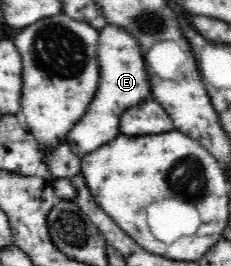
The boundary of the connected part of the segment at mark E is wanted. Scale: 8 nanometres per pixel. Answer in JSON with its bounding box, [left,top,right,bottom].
[67,24,150,156]

